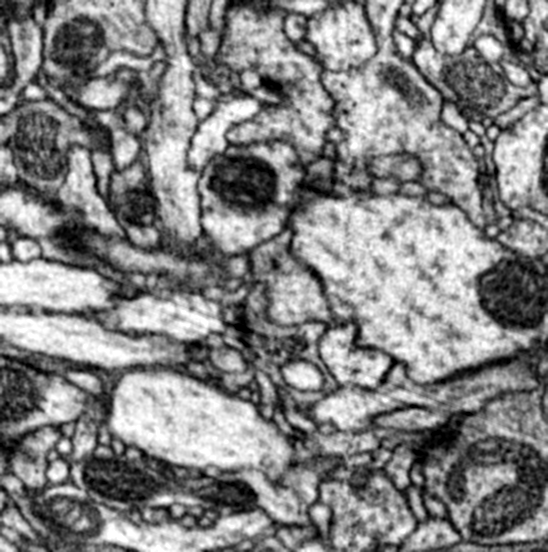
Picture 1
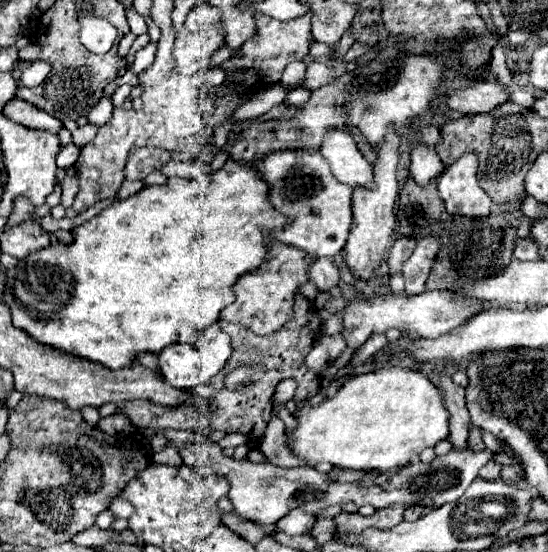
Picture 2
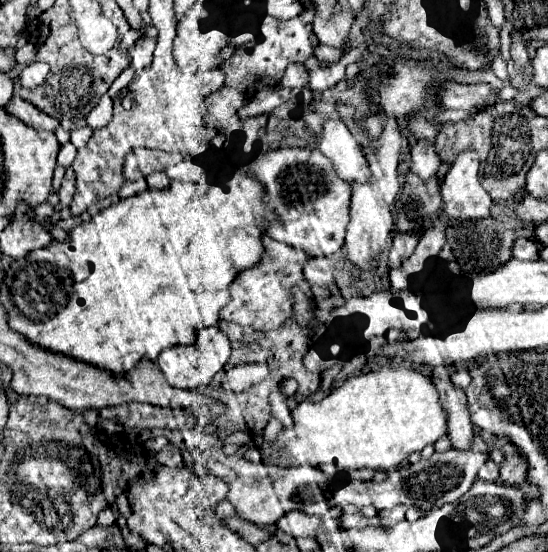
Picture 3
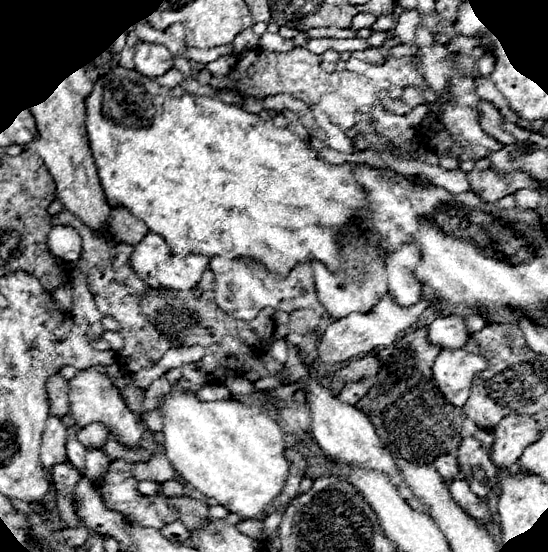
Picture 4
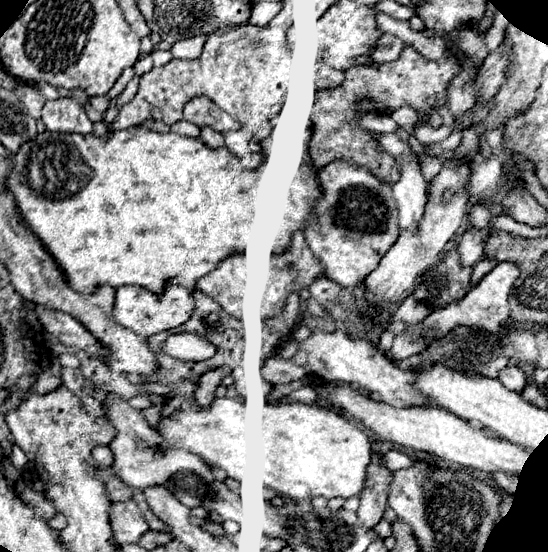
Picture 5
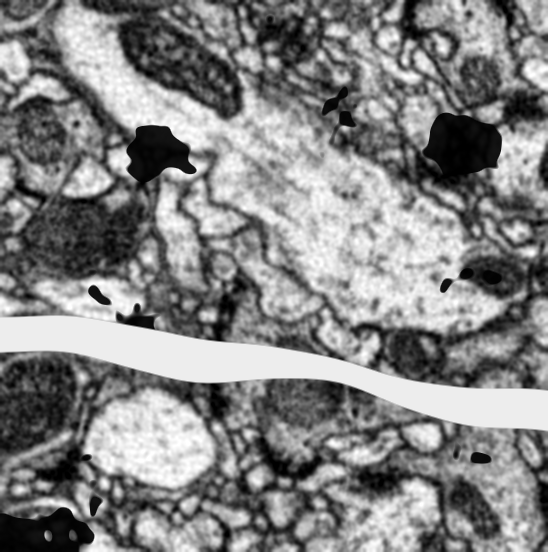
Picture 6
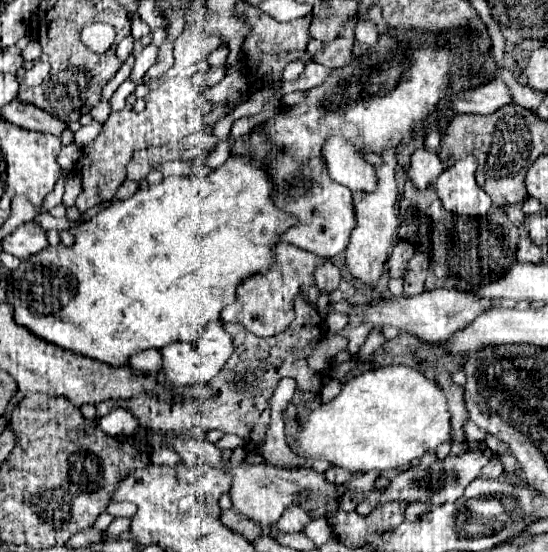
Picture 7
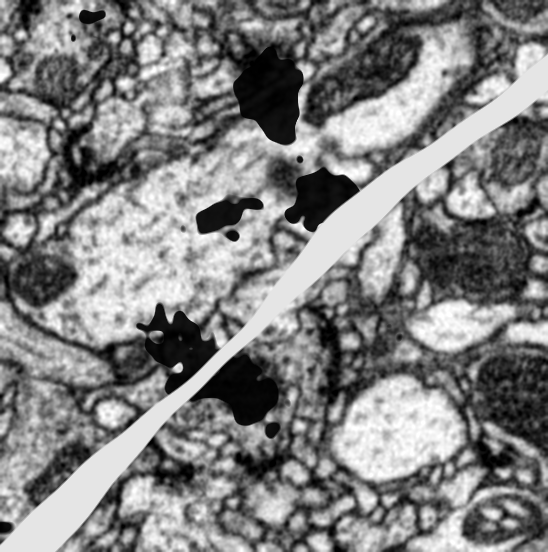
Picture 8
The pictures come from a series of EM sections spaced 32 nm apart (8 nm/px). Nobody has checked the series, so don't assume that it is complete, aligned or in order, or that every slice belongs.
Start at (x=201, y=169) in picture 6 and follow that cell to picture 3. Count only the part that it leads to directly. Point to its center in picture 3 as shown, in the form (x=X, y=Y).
(x=337, y=144)

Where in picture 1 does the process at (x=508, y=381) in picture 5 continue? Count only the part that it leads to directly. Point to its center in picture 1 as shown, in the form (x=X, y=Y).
(x=24, y=249)

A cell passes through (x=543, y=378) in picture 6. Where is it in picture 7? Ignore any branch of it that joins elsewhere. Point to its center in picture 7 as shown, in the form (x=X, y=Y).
(x=0, y=388)

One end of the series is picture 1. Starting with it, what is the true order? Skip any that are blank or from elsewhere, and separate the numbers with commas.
1, 5, 3, 2, 7, 4, 8, 6

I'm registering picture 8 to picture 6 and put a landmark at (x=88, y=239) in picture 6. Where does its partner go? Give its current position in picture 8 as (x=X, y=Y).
(x=468, y=262)

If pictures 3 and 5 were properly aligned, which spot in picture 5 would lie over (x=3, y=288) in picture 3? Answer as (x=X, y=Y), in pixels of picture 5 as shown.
(x=27, y=150)

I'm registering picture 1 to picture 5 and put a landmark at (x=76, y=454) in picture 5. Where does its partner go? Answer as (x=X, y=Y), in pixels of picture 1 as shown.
(x=342, y=523)

